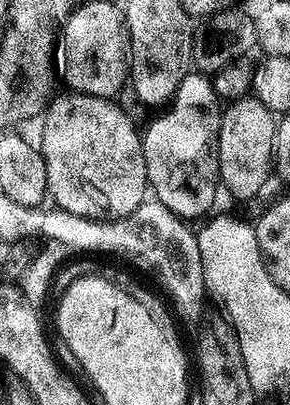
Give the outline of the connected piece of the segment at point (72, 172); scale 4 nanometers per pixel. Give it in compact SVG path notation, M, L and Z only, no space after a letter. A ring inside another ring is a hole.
M66 93L60 97L52 98L46 112L43 123L43 143L41 150L45 165L48 167L48 192L56 208L63 208L71 214L79 214L81 217L91 219L121 219L126 215L133 214L137 208L144 203L149 195L149 184L147 182L147 165L145 163L145 153L143 152L143 140L140 128L135 128L136 120L123 112L123 108L118 102L111 99L98 99L92 95L81 95L78 93Z

